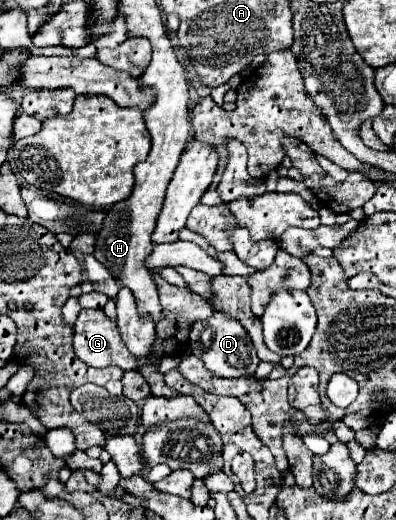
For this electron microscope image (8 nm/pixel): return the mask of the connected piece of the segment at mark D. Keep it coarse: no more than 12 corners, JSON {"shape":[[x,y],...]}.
{"shape":[[221,311],[193,323],[193,355],[219,377],[255,373],[249,333]]}

